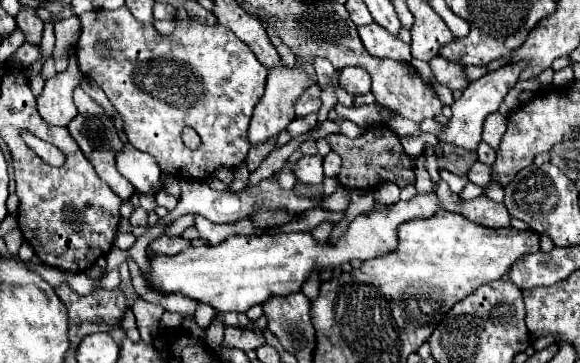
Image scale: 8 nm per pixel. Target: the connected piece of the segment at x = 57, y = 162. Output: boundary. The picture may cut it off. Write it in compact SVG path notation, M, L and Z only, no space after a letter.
M25 130L21 132L21 135L26 144L48 165L60 167L65 162L65 155L56 146L40 140Z

